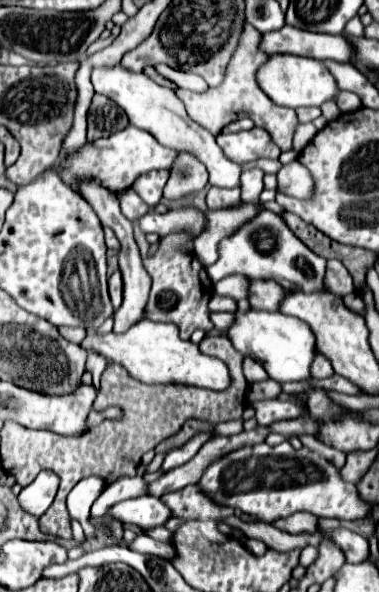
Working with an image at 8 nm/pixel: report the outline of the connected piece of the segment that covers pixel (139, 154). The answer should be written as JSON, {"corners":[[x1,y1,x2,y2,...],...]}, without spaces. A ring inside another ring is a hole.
{"corners":[[128,125,124,131,118,131,110,137,102,137,92,143,86,143,82,151,74,151,74,155,70,155,70,159,66,163,60,163,54,171,58,171,58,175,62,175,62,181,70,183,74,191,78,191,78,179,92,177,98,179,98,183,102,183,102,187,106,187,108,191,120,193,130,189,134,179,138,179,138,175,144,175,146,171,156,171,156,169,170,171,174,159,176,159,176,151,162,147,148,131]]}

